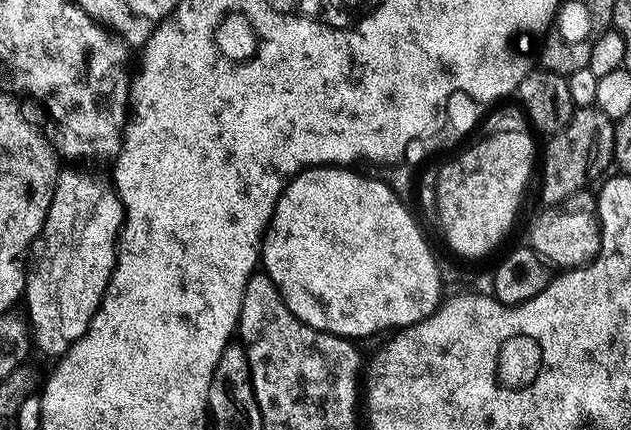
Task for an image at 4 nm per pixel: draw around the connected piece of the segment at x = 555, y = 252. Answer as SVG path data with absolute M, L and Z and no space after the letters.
M577 192L553 208L545 209L531 229L530 246L548 264L559 269L583 267L601 250L601 226L597 217L596 196Z

